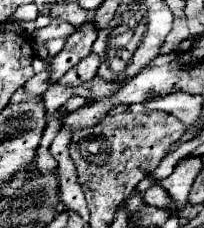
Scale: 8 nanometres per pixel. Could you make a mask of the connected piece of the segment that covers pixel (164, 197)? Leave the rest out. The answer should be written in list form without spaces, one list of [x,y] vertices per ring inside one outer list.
[[[152,185],[150,189],[142,191],[142,199],[147,205],[160,207],[160,209],[166,209],[166,211],[168,211],[168,207],[172,203],[168,191],[162,189],[162,187],[158,187],[158,185]]]

